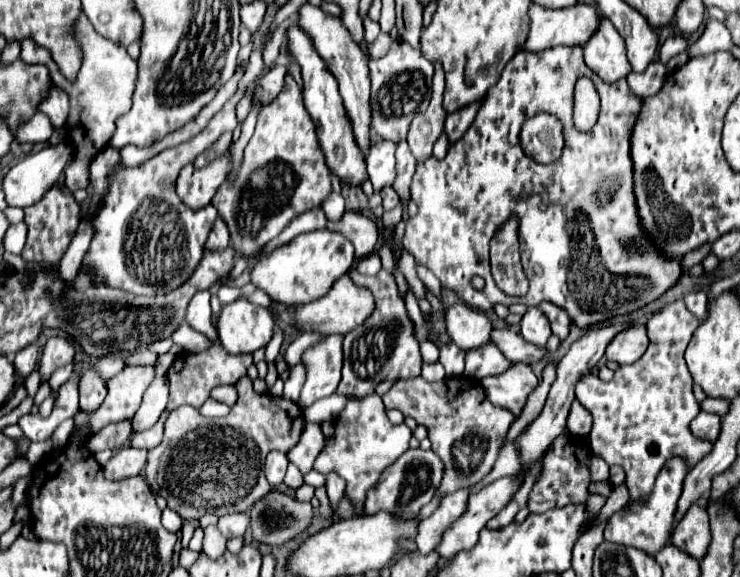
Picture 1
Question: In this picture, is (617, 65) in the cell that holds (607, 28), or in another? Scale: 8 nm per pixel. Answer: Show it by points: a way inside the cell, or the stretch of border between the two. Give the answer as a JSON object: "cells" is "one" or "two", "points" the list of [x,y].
{"cells":"one","points":[[614,47]]}

